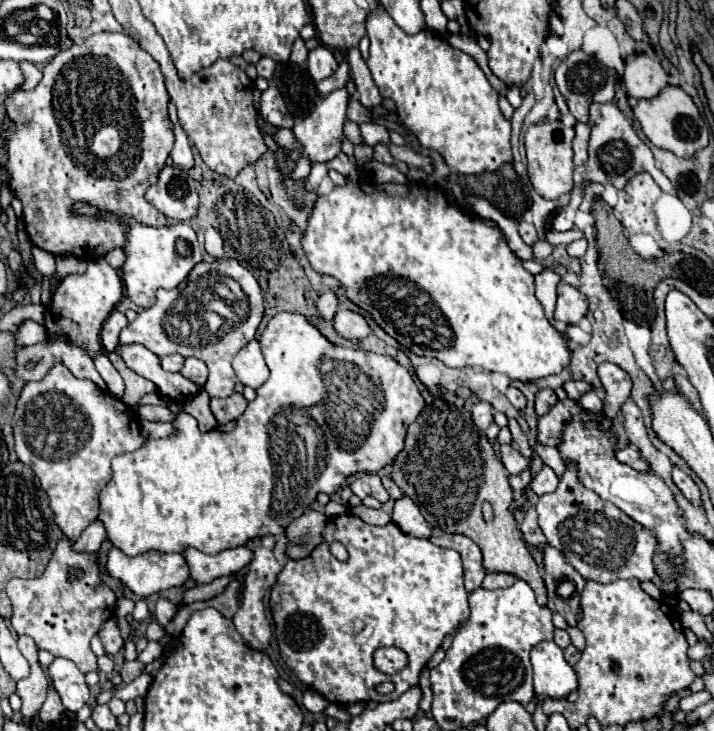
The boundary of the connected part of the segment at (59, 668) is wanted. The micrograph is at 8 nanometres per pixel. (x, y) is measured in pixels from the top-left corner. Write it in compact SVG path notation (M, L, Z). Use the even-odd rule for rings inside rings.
M55 658L49 666L49 678L59 692L65 710L77 712L89 700L89 688L79 668L67 658Z

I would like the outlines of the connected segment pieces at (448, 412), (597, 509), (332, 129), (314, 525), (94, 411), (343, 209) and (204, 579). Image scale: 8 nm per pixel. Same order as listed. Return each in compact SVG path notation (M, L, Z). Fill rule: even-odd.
M435 400L425 406L417 420L407 428L405 450L395 458L391 478L419 504L429 526L435 528L437 518L445 532L471 538L483 552L483 566L487 572L505 572L525 580L533 588L537 604L547 604L543 578L511 512L513 490L507 482L507 470L497 460L493 446L471 422L471 414L467 410L449 406L443 400ZM483 500L493 506L493 524L485 524L481 516Z
M567 464L557 490L539 498L537 514L547 542L559 548L565 560L585 580L601 584L615 582L619 578L637 578L641 582L653 580L655 570L651 556L657 546L657 536L633 518L625 516L617 506L601 500L595 492L585 490L577 480L573 464Z
M345 88L331 92L329 96L325 96L319 104L315 104L315 108L311 110L309 116L299 118L293 126L293 134L295 140L299 144L297 150L287 150L287 158L293 156L293 152L297 152L301 158L309 158L311 164L317 162L329 162L333 160L339 152L341 152L341 140L343 140L343 122L345 122L345 110L347 110L347 102L349 102L349 94L345 92Z
M307 510L297 520L293 520L285 530L289 538L287 556L305 558L321 542L321 530L325 528L325 524L327 516L317 510Z
M57 362L39 382L27 382L23 386L13 416L13 432L15 452L19 460L23 464L29 464L37 474L41 488L49 496L55 524L69 540L77 540L81 532L97 520L99 492L111 480L111 460L117 454L141 448L145 442L141 434L141 422L137 422L135 412L125 402L109 392L103 392L95 382L73 376L63 362Z
M347 180L343 186L335 186L329 194L319 194L315 200L315 206L307 218L307 228L303 230L301 236L301 246L303 252L309 260L309 264L313 266L315 272L319 274L327 274L333 276L335 280L339 280L339 284L345 288L345 296L359 306L363 312L371 314L371 318L375 320L375 324L379 328L383 328L389 336L393 336L405 350L417 354L417 356L431 356L441 360L445 366L449 368L465 368L465 366L479 366L487 372L499 372L505 374L513 380L519 382L531 382L535 378L545 378L551 374L559 374L567 364L569 364L569 348L567 348L567 340L563 338L563 334L559 334L549 320L543 314L543 306L541 302L535 298L535 284L533 284L533 276L523 268L523 260L517 258L515 254L511 254L507 242L503 240L501 232L495 226L485 224L481 218L469 214L467 210L459 208L457 202L453 202L449 198L449 194L439 186L433 184L387 184L389 188L369 188L363 190L359 186L359 182Z
M239 546L239 548L223 550L215 556L211 556L211 554L199 552L195 548L187 548L183 556L189 566L191 580L195 580L197 584L209 584L219 576L231 576L231 574L243 570L251 562L253 552L247 546Z

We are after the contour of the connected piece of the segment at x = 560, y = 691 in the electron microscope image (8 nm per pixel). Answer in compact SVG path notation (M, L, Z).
M541 642L531 650L535 670L535 694L549 698L565 698L577 688L577 674L565 662L563 650L555 642Z

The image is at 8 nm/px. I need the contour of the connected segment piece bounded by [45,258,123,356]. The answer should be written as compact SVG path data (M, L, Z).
M103 258L91 260L85 274L69 274L59 282L53 294L51 308L45 316L45 328L49 336L63 336L75 346L83 346L89 356L101 354L99 330L105 318L113 312L113 308L121 300L121 296L123 296L123 286L117 270L113 270Z

